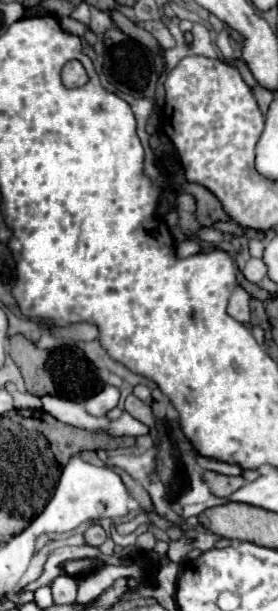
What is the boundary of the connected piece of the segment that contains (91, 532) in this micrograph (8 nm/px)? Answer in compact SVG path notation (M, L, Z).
M93 524L85 530L85 540L87 540L89 546L99 546L99 544L105 542L105 538L107 538L107 532L97 524Z

